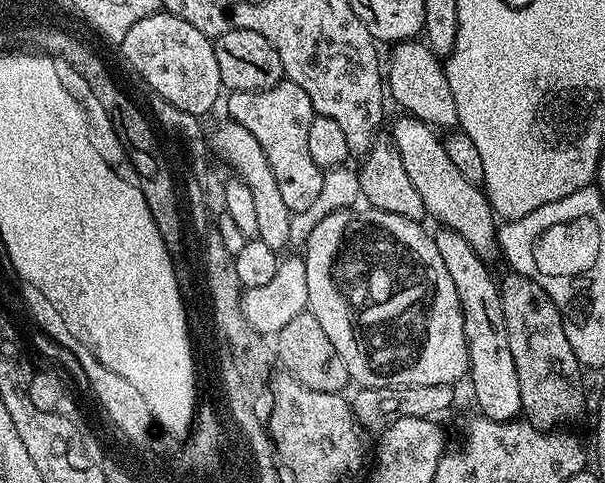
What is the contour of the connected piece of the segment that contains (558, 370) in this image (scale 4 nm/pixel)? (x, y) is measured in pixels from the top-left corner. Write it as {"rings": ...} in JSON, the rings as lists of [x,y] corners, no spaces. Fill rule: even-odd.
{"rings":[[[506,273],[506,276],[501,276],[500,279],[500,290],[502,293],[502,304],[504,305],[504,325],[508,329],[508,346],[512,348],[512,361],[516,361],[516,377],[520,377],[520,405],[522,406],[522,415],[524,416],[525,422],[531,423],[534,428],[538,431],[554,431],[555,429],[561,428],[558,427],[561,423],[570,423],[573,419],[578,419],[582,415],[582,410],[586,407],[586,395],[582,392],[582,374],[584,374],[583,368],[580,366],[578,362],[578,358],[576,357],[576,353],[572,353],[572,345],[568,345],[568,336],[564,333],[564,321],[560,317],[560,309],[556,309],[556,305],[553,301],[548,297],[548,293],[544,293],[544,289],[540,289],[540,285],[536,285],[536,281],[532,281],[528,277],[524,277],[523,275],[517,273]]]}

